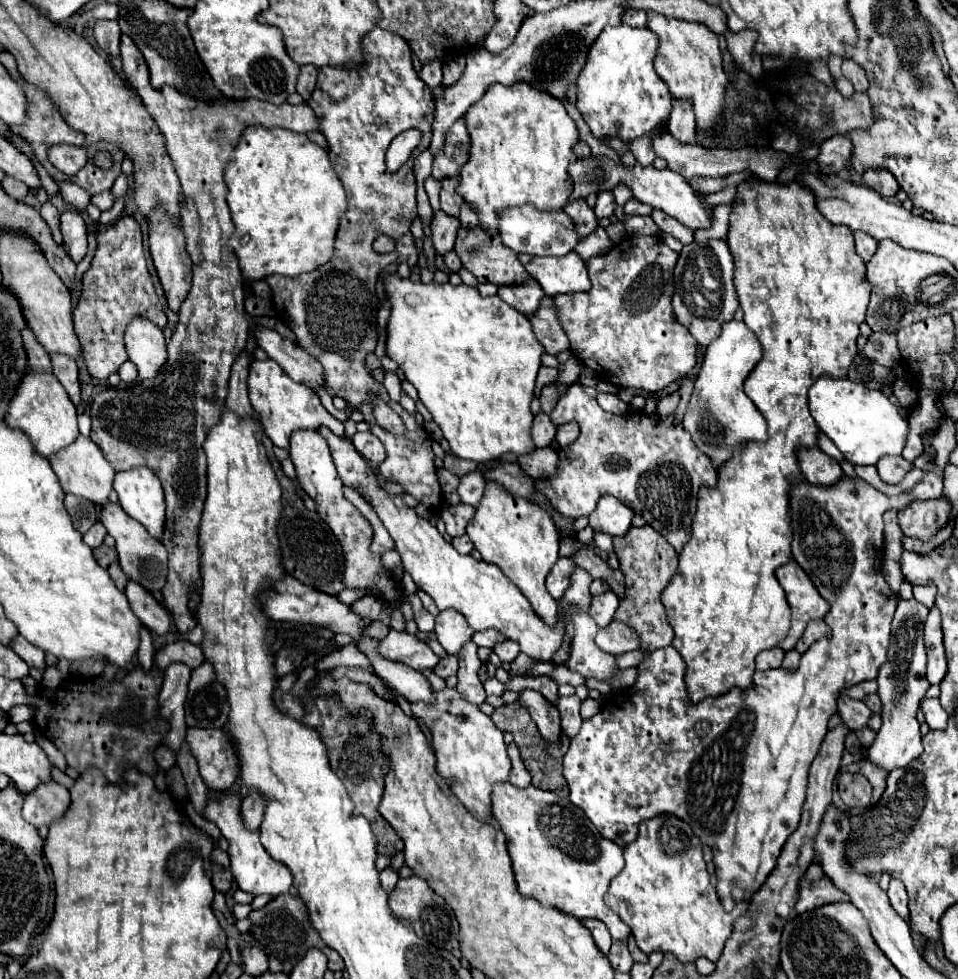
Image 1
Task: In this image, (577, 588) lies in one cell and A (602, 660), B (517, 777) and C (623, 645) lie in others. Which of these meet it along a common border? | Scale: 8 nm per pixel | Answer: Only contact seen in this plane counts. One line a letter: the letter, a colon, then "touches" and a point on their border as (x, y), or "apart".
A: touches (581, 610)
B: apart
C: apart

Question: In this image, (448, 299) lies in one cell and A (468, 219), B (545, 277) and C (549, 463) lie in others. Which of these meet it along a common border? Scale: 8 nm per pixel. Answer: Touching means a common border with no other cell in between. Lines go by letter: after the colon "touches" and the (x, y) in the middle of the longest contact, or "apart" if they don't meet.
A: apart
B: apart
C: touches (527, 453)

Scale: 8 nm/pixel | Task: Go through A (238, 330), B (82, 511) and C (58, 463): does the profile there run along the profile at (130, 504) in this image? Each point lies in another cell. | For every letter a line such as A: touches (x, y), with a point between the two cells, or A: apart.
A: touches (161, 487)
B: apart
C: touches (113, 480)

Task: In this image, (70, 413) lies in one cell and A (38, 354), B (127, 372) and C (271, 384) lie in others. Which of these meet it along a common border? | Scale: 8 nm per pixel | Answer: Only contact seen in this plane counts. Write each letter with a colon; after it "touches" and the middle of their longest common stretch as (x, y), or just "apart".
A: touches (36, 371)
B: apart
C: apart

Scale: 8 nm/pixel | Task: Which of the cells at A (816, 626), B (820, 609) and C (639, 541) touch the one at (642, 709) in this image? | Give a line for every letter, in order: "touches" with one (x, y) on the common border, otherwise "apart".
A: touches (819, 638)
B: touches (813, 584)
C: touches (659, 648)

